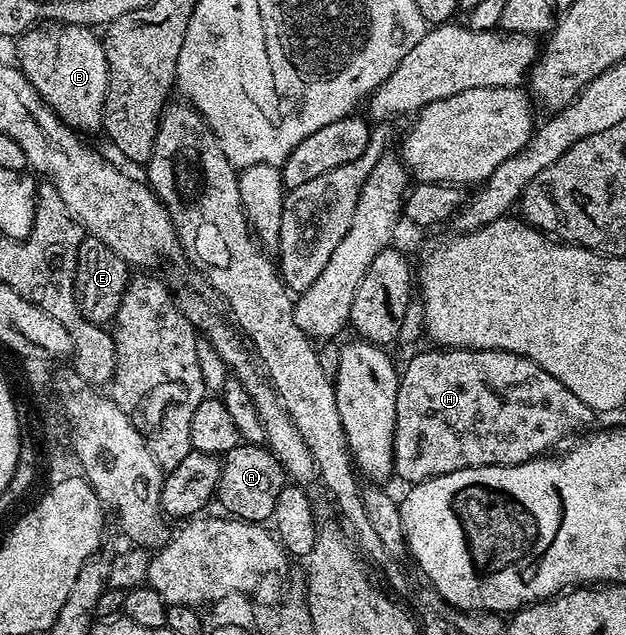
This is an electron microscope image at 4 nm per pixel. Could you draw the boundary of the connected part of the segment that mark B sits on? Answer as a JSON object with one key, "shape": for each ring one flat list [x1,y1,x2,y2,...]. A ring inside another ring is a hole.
{"shape":[[44,21,20,33,17,44,17,64,48,108,76,131,98,130,107,90,107,60,100,34,85,25]]}

